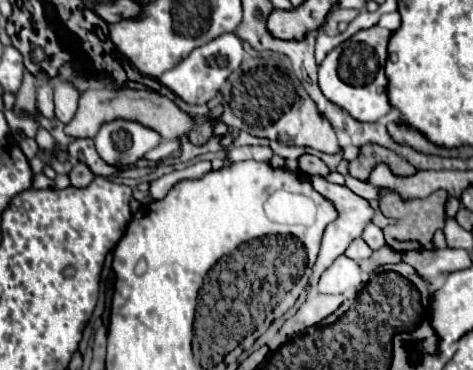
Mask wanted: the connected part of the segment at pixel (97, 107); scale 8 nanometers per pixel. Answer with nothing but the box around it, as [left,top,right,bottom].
[64,85,194,139]

